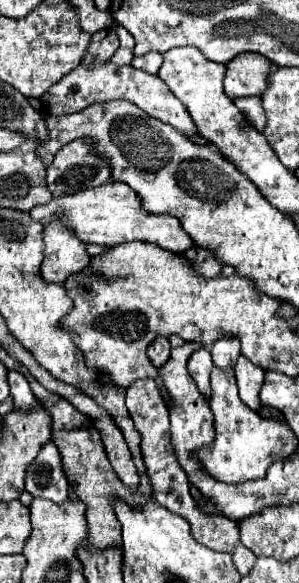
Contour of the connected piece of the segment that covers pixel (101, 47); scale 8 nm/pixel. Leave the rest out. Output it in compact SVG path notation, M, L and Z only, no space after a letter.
M112 27L94 33L84 61L74 71L70 71L66 77L62 77L62 81L58 81L58 85L54 85L54 89L50 89L50 93L42 95L42 101L48 107L48 113L52 113L52 115L74 113L74 111L78 113L92 103L126 99L126 101L138 105L150 117L156 117L164 123L170 123L172 127L180 129L184 135L186 133L198 133L190 115L186 113L184 105L170 93L170 89L164 85L164 81L158 75L142 73L140 69L134 69L132 65L120 67L120 65L114 65L108 61L116 49L118 49L118 37L116 37Z

